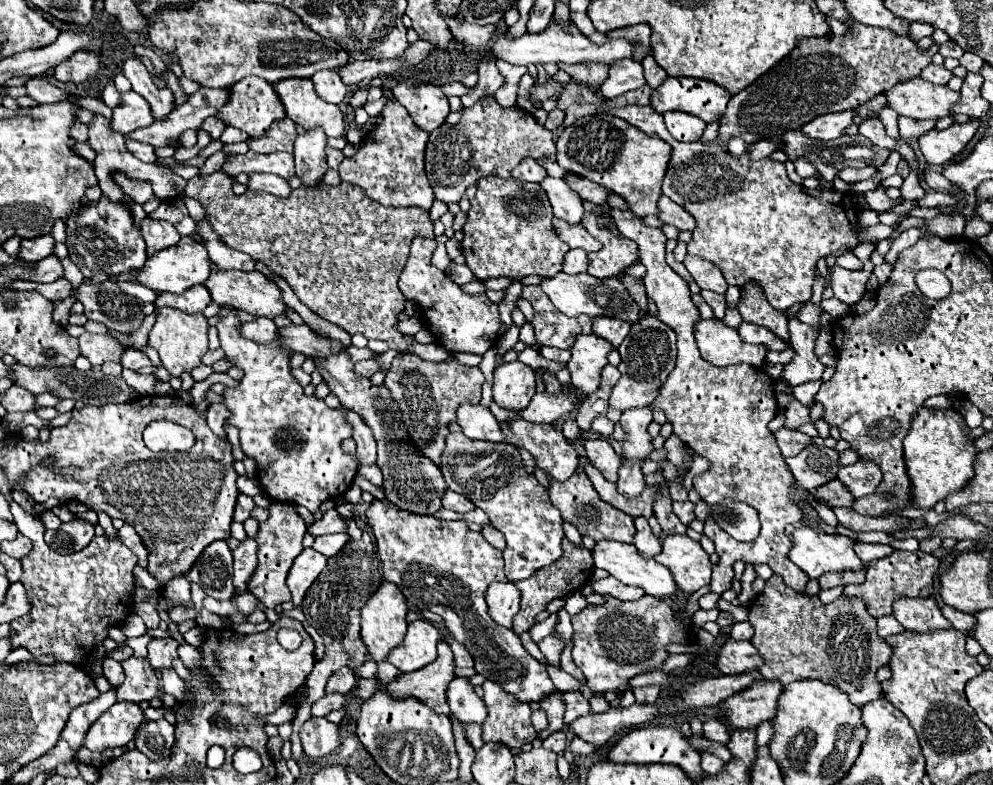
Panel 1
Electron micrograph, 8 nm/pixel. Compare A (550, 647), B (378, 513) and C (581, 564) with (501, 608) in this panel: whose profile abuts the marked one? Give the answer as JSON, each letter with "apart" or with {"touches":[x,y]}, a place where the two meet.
{"A":"apart","B":{"touches":[487,605]},"C":{"touches":[519,604]}}

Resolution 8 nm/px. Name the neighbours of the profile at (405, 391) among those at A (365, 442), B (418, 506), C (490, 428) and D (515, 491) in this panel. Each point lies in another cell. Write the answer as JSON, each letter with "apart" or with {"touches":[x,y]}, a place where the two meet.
{"A":"apart","B":{"touches":[407,428]},"C":{"touches":[460,404]},"D":{"touches":[443,449]}}

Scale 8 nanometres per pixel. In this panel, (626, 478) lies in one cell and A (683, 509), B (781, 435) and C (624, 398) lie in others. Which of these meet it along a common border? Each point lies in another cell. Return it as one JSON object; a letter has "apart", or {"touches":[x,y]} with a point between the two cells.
{"A":"apart","B":"apart","C":"apart"}

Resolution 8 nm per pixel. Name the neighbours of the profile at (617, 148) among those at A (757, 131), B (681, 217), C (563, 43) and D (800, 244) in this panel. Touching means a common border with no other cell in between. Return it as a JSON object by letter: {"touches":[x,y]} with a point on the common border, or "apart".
{"A":"apart","B":{"touches":[657,205]},"C":"apart","D":{"touches":[654,135]}}

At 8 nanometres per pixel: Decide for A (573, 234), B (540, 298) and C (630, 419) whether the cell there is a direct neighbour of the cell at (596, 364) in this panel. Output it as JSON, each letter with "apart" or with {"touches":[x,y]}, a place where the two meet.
{"A":"apart","B":{"touches":[576,336]},"C":"apart"}

